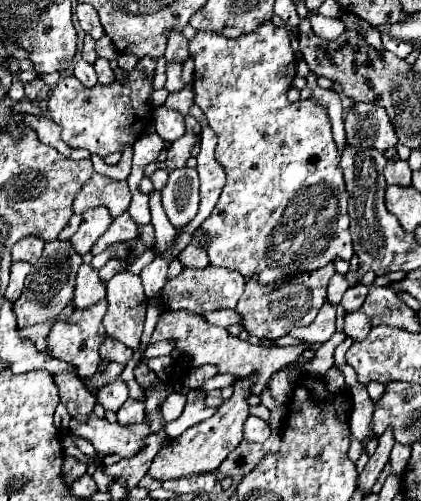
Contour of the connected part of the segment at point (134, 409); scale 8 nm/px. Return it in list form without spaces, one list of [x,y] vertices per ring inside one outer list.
[[[130,397],[118,409],[118,423],[120,425],[132,425],[132,423],[142,423],[142,421],[144,421],[144,403]]]

